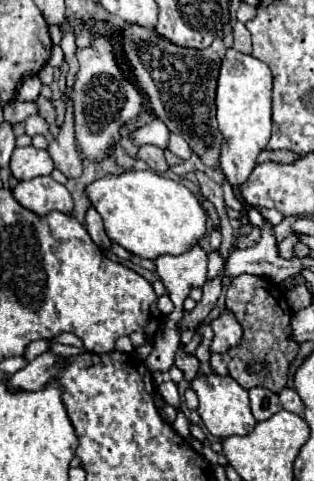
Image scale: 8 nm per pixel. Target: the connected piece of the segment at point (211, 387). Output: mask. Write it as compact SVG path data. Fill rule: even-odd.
M217 373L195 375L195 379L191 381L191 389L197 393L197 399L199 399L197 413L201 415L207 431L213 437L225 439L225 437L231 437L231 435L247 435L257 425L257 421L251 415L251 409L249 409L247 391L233 377L227 377L227 375L223 377L223 375L217 375Z

